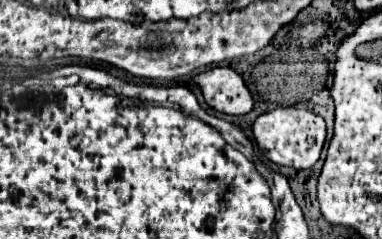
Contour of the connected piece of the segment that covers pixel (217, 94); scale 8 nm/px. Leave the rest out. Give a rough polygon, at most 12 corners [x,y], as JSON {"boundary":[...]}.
{"boundary":[[230,67],[194,77],[204,101],[226,115],[252,111],[242,77]]}

